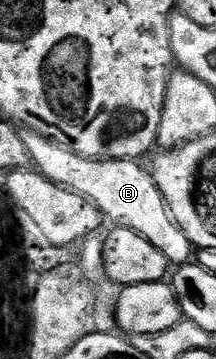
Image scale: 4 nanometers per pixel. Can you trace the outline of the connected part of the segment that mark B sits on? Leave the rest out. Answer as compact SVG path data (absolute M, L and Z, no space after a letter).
M41 134L30 136L33 137L28 137L27 140L29 158L36 171L43 173L48 180L86 196L101 211L106 221L114 220L112 222L114 225L124 226L143 234L143 238L147 238L157 250L163 250L170 265L180 266L194 259L193 243L187 238L187 234L183 234L183 230L169 213L167 202L157 189L152 175L146 169L144 172L138 161L110 158L96 160L90 156L80 156L76 148L66 146L56 139L46 138Z

